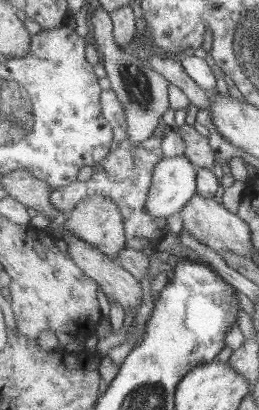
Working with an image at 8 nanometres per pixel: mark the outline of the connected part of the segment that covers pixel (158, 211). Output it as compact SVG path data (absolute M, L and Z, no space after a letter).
M187 155L165 158L155 171L153 187L147 202L147 211L157 219L169 219L182 213L185 206L198 194L199 167Z

